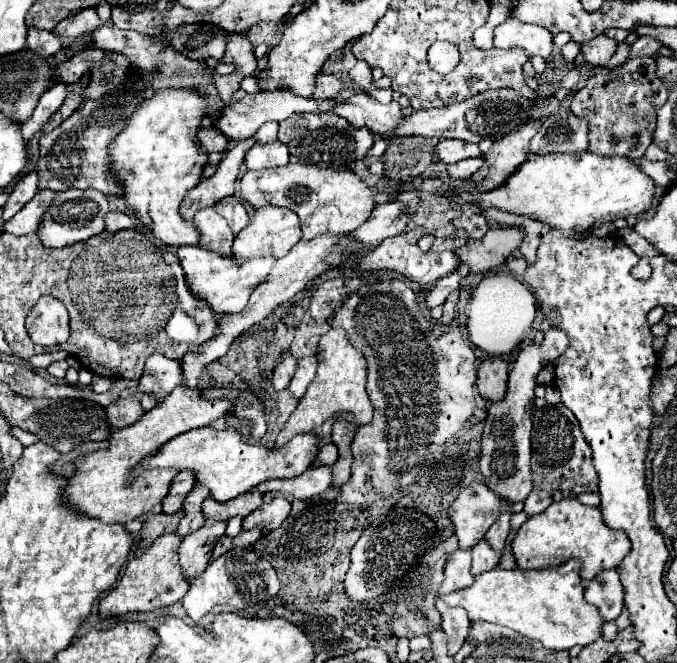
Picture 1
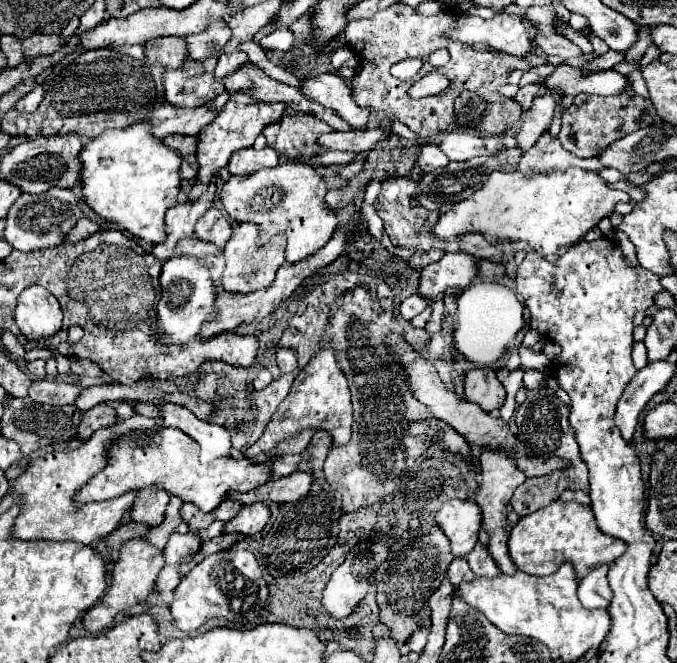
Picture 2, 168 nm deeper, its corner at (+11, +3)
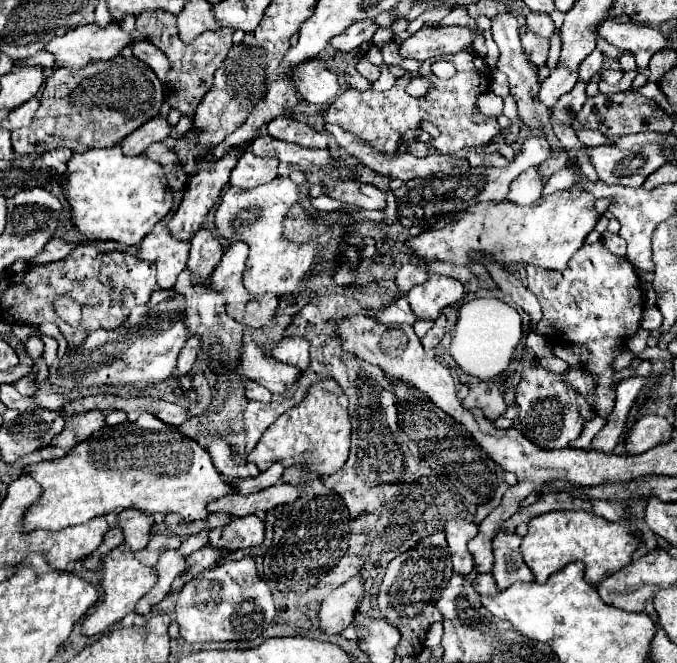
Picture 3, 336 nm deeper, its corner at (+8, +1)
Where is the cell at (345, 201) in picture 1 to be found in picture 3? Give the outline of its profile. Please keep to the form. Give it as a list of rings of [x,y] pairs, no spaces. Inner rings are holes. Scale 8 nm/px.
[[[279,176],[251,190],[237,190],[235,186],[227,186],[223,190],[221,204],[215,214],[217,234],[225,240],[231,242],[243,240],[251,246],[247,268],[243,272],[243,282],[253,296],[261,296],[265,292],[283,296],[287,292],[293,292],[317,256],[315,240],[309,240],[305,244],[293,242],[283,232],[287,210],[299,202],[301,202],[301,190],[289,176]]]

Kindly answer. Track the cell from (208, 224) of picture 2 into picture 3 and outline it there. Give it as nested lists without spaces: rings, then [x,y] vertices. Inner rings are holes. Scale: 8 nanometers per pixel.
[[[199,228],[191,238],[191,254],[187,260],[187,268],[193,272],[195,280],[205,282],[213,274],[221,256],[223,256],[223,244],[215,236],[215,232]]]

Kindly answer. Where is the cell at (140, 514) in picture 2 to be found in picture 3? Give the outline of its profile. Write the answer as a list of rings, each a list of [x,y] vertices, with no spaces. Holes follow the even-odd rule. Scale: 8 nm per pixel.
[[[123,510],[119,516],[119,526],[123,528],[125,534],[125,544],[131,550],[141,550],[149,542],[151,526],[155,518],[151,514],[141,514],[141,510]]]

